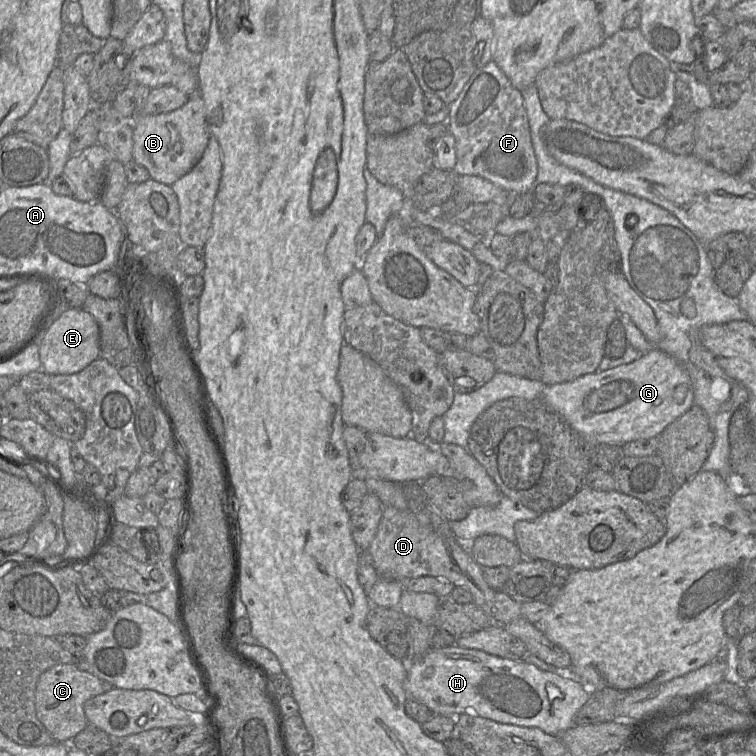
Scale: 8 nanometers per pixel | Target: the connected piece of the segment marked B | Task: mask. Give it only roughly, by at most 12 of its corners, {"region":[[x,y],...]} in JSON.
{"region":[[199,94],[136,115],[133,161],[172,185],[211,136]]}

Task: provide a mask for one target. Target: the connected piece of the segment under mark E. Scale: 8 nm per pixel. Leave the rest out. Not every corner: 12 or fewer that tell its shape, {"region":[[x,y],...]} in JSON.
{"region":[[69,308],[38,341],[42,370],[75,374],[100,357],[94,317]]}

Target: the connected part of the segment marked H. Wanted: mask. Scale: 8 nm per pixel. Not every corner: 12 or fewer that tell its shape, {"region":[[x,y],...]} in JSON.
{"region":[[456,644],[409,662],[407,699],[560,736],[591,693]]}

